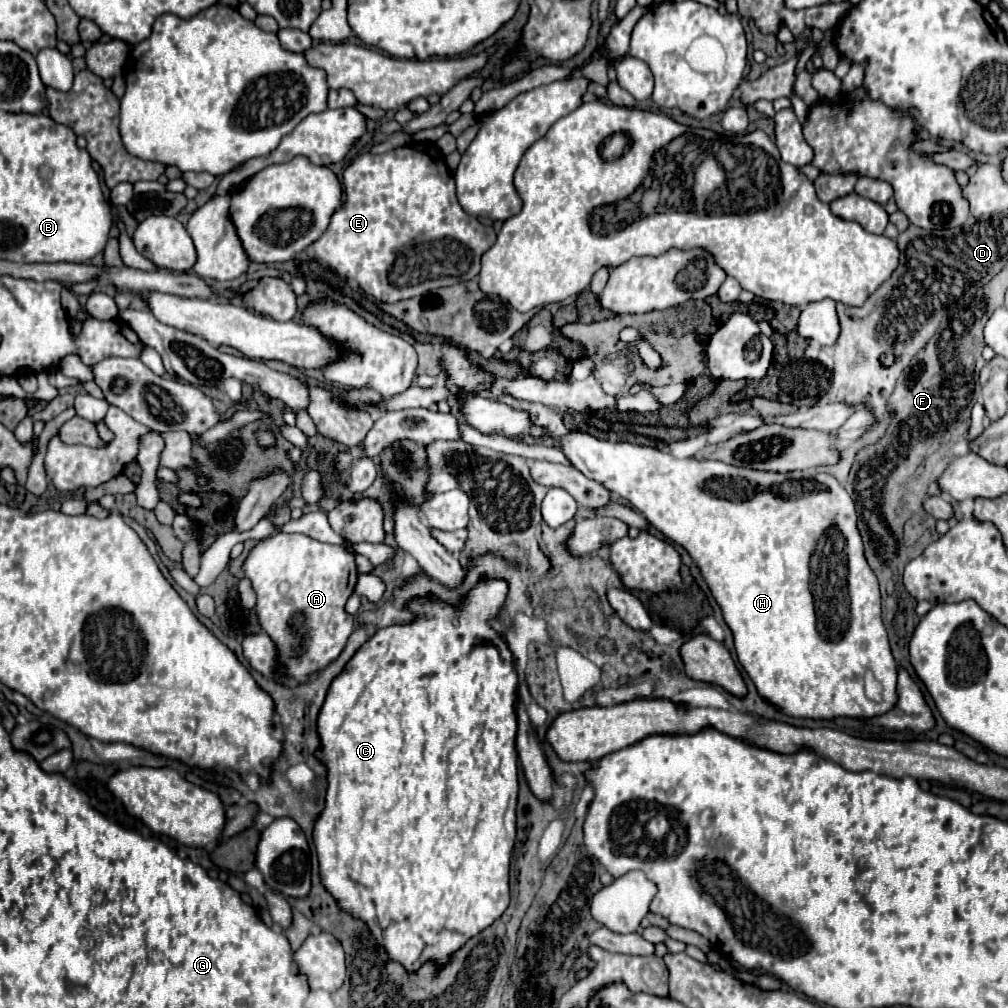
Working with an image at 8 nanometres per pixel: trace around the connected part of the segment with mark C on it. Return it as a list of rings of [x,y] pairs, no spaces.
[[[480,577],[480,581],[468,591],[458,607],[444,603],[432,595],[412,597],[406,603],[406,611],[414,615],[408,625],[390,625],[378,629],[350,659],[342,673],[330,685],[326,701],[318,715],[318,759],[328,769],[328,789],[322,813],[314,821],[314,845],[318,851],[320,879],[326,891],[336,899],[338,907],[354,919],[362,919],[370,927],[378,947],[390,955],[390,961],[402,963],[406,971],[414,973],[424,963],[444,967],[452,955],[464,947],[464,943],[492,925],[506,911],[508,871],[510,855],[516,839],[516,797],[518,797],[518,753],[516,753],[516,701],[518,701],[518,673],[516,659],[504,639],[504,633],[492,625],[498,623],[500,611],[508,595],[508,583],[504,579]]]

